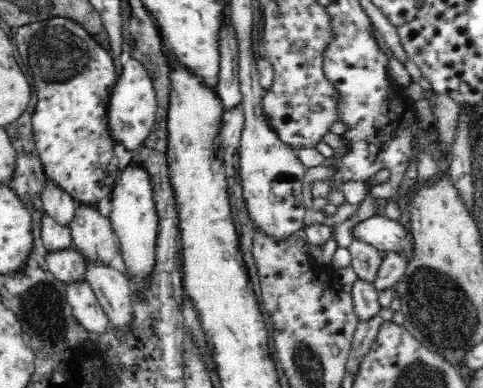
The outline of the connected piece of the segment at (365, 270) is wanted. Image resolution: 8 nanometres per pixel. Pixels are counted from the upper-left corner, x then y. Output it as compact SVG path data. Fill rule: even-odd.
M353 240L348 249L352 257L351 266L358 279L374 285L383 262L380 249L360 240Z

